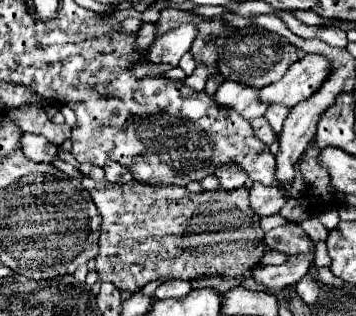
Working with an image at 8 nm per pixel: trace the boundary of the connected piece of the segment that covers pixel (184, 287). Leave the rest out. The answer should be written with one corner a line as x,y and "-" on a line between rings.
165,280
157,288
157,298
181,298
191,292
191,282
185,280

